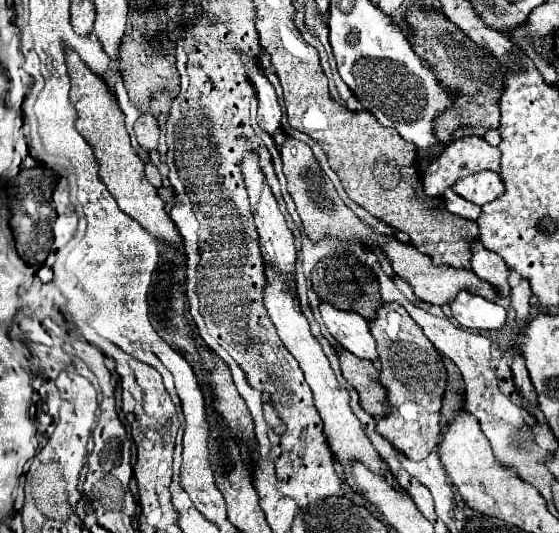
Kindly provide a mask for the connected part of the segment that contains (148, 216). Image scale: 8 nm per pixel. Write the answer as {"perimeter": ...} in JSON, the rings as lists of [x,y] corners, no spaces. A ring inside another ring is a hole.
{"perimeter":[[[67,49],[65,59],[67,59],[65,61],[67,73],[71,77],[69,101],[73,101],[73,107],[77,111],[75,127],[79,135],[95,151],[93,155],[99,165],[99,179],[105,183],[109,193],[115,197],[123,213],[127,213],[137,223],[141,223],[141,227],[145,227],[155,239],[165,241],[173,247],[181,247],[183,239],[177,227],[173,225],[173,221],[169,219],[169,215],[165,213],[165,203],[161,201],[161,197],[157,197],[157,189],[147,181],[143,173],[143,161],[137,157],[137,153],[133,151],[129,143],[129,135],[123,123],[123,111],[119,109],[115,95],[109,91],[107,83],[101,77],[97,77],[73,49]]]}

